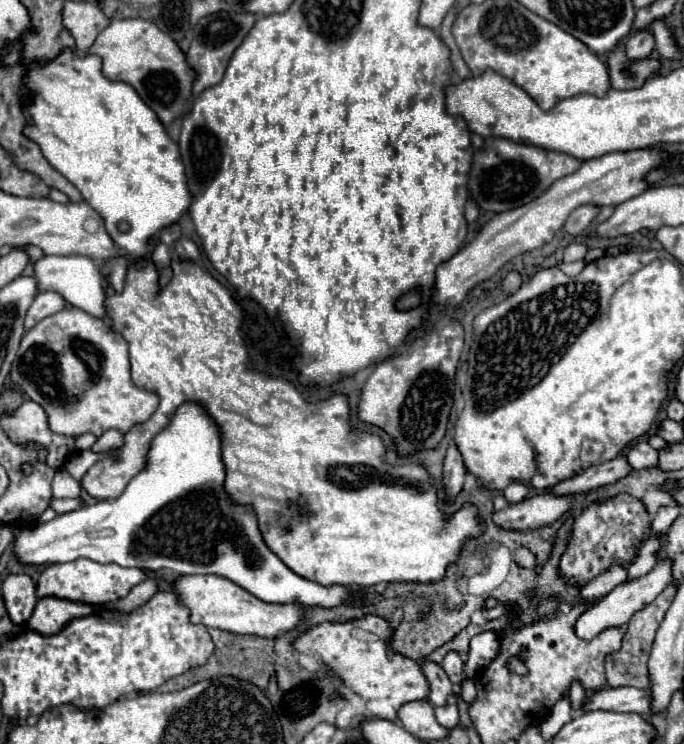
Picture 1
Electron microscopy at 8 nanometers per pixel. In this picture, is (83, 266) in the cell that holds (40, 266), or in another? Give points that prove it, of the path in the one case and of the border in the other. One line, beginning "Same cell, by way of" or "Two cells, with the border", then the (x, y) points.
Same cell, by way of (62, 263)

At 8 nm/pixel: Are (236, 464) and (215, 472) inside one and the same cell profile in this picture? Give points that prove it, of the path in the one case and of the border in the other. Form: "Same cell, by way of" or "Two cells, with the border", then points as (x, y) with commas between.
Two cells, with the border (211, 416), (221, 428), (222, 456), (226, 465), (227, 493), (230, 493), (230, 496), (236, 502), (240, 502), (243, 505), (252, 505), (256, 515)

